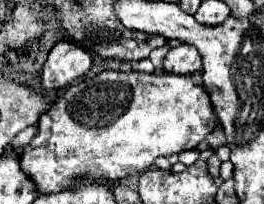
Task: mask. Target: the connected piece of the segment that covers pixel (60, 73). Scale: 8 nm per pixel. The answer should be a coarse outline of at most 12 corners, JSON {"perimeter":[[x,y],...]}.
{"perimeter":[[58,41],[44,63],[44,89],[62,89],[88,73],[92,57]]}

